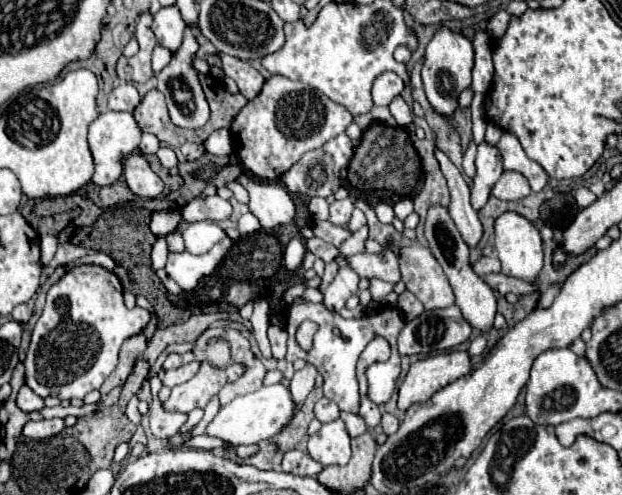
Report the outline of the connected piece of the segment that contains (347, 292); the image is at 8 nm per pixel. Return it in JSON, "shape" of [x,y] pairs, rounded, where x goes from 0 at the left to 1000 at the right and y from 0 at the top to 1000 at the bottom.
{"shape":[[[543,517],[540,521],[547,545],[537,562],[537,570],[527,578],[527,586],[521,590],[521,618],[531,630],[547,630],[556,614],[556,606],[576,590],[576,566],[579,558],[569,549],[569,541],[563,541],[563,533],[556,533],[556,517]]]}

